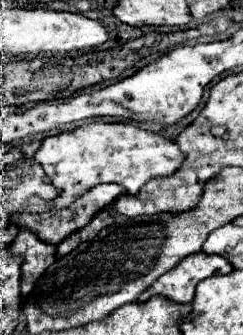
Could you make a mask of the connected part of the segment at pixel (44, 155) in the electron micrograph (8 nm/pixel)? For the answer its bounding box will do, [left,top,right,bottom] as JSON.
[35,122,185,208]

